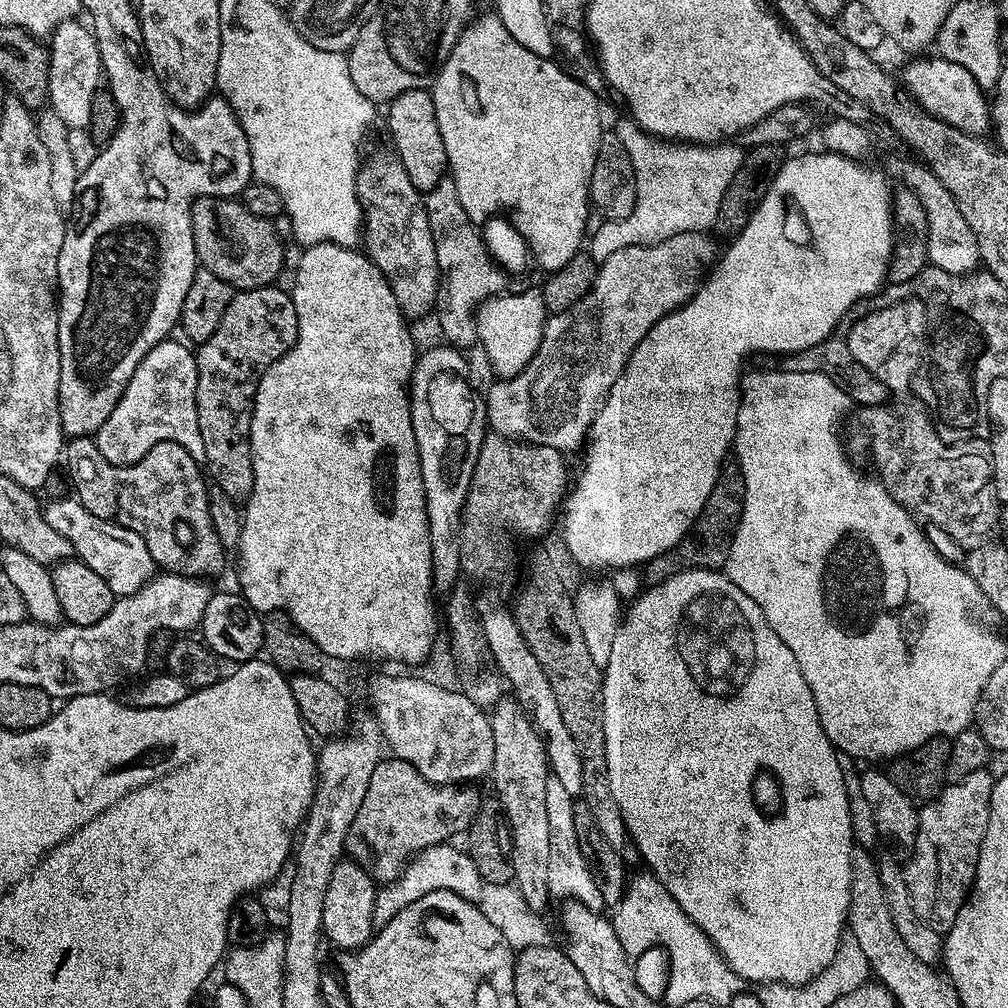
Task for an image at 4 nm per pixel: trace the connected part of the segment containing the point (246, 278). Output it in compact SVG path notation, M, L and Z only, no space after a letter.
M205 194L192 201L192 233L199 267L210 270L210 274L218 274L218 278L222 278L222 282L229 284L233 290L266 288L275 281L272 279L284 264L284 248L280 245L279 234L272 227L273 221L250 214L250 210L246 210L236 198Z

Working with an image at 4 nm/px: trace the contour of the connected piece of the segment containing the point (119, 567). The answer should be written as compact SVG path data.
M75 498L52 500L49 504L43 505L43 510L46 522L50 522L50 526L54 526L54 530L58 530L58 534L62 534L72 543L73 553L83 564L90 566L90 570L94 570L94 574L98 574L106 581L106 586L110 586L110 590L117 598L134 594L153 576L157 575L158 569L150 550L146 550L146 542L141 536L134 534L134 530L126 530L121 524L114 524L110 520L103 520L90 514L90 510L86 510Z

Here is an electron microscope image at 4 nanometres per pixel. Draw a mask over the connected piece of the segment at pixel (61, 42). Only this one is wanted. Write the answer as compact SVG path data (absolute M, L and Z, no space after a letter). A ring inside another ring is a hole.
M75 18L56 25L52 29L48 48L48 104L50 111L62 118L70 130L87 129L92 121L90 106L94 102L94 94L102 84L100 48L96 45L93 29L87 23L84 25L80 22Z

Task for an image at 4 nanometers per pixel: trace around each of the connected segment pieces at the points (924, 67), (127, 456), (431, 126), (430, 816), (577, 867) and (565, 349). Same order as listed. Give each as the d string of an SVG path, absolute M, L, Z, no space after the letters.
M943 58L912 60L904 68L902 88L928 115L933 116L936 120L941 120L944 124L949 124L951 128L956 128L959 132L965 132L967 136L983 137L987 128L989 131L989 97L984 97L987 96L985 89L980 87L970 70L961 65L956 65Z
M166 339L154 346L138 362L122 398L110 410L110 418L94 433L94 439L102 458L111 464L125 465L138 462L158 442L173 440L186 449L196 461L203 461L202 430L198 430L198 406L196 387L198 366L193 350L178 346Z
M411 88L388 105L388 132L392 135L392 144L396 147L395 159L406 170L406 178L422 194L427 194L446 179L448 159L446 146L442 146L442 134L438 130L438 114L434 114L434 102L431 91L424 88Z
M382 758L370 774L370 786L358 814L344 839L349 857L370 869L377 882L395 880L398 869L419 852L430 846L445 843L440 833L443 824L456 824L460 834L467 833L474 804L460 797L461 789L451 784L435 784L424 777L409 760Z
M554 775L546 778L546 819L550 822L550 862L548 863L548 886L553 897L568 896L569 901L585 904L587 908L600 910L605 907L599 879L594 875L593 865L586 855L585 845L574 824L574 806L577 797L570 795L562 782Z
M707 231L687 232L686 234L674 234L674 238L666 238L657 244L639 244L638 246L630 246L624 250L618 250L617 253L610 254L610 258L603 260L599 267L597 267L596 277L592 283L592 290L586 293L574 306L570 306L561 312L551 313L548 319L544 321L542 342L538 346L534 358L530 358L528 365L516 376L500 378L495 381L497 384L488 392L488 424L492 427L489 429L497 436L506 436L509 440L522 440L525 444L550 446L562 454L569 454L568 452L574 451L575 448L583 449L590 435L592 424L596 420L596 415L600 413L602 406L608 401L608 395L614 386L614 382L618 382L618 378L622 374L622 370L628 361L628 356L638 346L638 342L642 342L642 338L646 338L648 331L650 331L662 317L676 311L677 308L681 308L685 302L695 296L696 290L700 287L702 277L706 272L704 260L712 262L717 259L718 248L716 252L715 242L717 243Z

